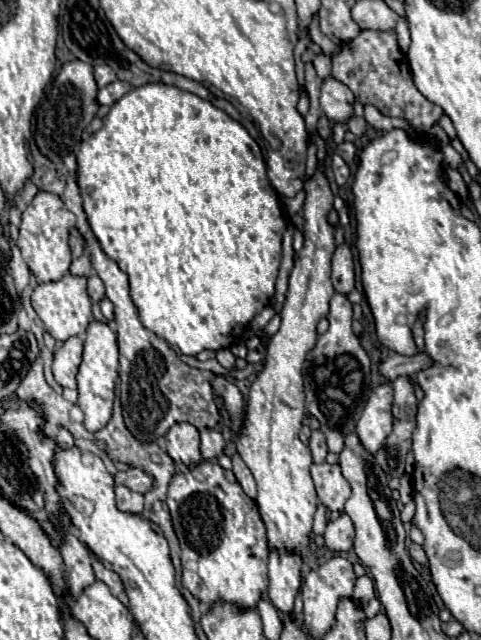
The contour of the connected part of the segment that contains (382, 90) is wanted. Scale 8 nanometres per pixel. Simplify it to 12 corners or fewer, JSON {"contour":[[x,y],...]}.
{"contour":[[362,30],[332,76],[428,132],[444,110],[414,86],[397,33]]}

